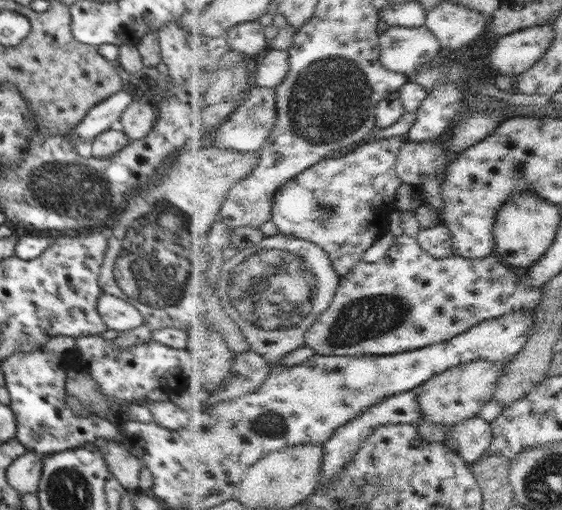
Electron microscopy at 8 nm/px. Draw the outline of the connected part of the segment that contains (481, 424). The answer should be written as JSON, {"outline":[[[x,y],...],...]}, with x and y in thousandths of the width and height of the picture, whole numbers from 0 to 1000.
{"outline":[[[856,812],[819,829],[795,835],[795,859],[808,859],[819,871],[819,892],[838,910],[867,894],[881,861],[877,829]]]}

